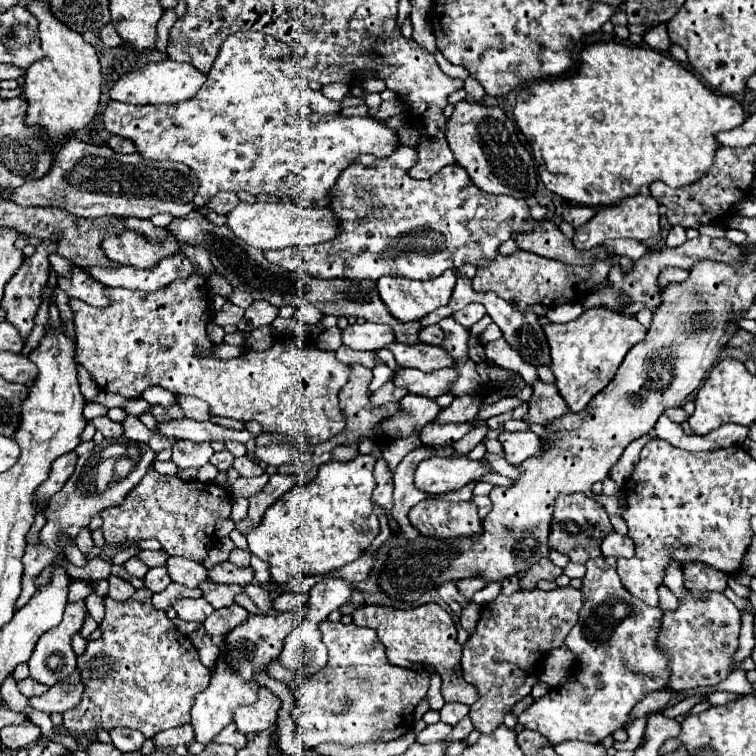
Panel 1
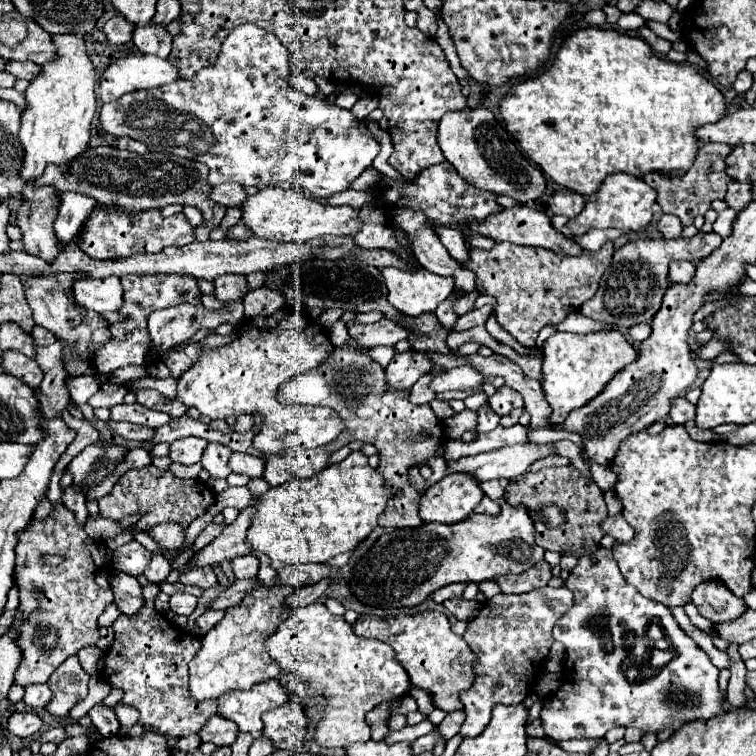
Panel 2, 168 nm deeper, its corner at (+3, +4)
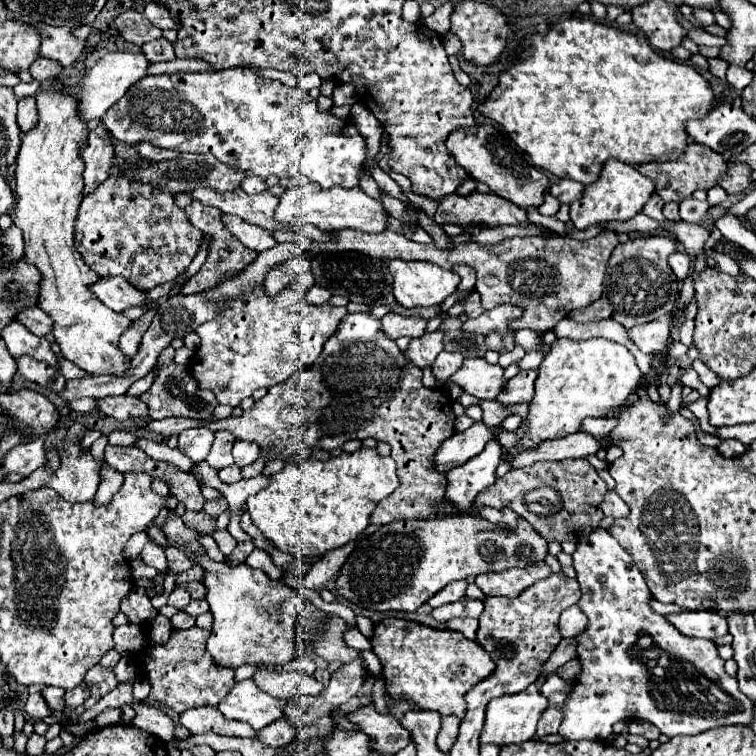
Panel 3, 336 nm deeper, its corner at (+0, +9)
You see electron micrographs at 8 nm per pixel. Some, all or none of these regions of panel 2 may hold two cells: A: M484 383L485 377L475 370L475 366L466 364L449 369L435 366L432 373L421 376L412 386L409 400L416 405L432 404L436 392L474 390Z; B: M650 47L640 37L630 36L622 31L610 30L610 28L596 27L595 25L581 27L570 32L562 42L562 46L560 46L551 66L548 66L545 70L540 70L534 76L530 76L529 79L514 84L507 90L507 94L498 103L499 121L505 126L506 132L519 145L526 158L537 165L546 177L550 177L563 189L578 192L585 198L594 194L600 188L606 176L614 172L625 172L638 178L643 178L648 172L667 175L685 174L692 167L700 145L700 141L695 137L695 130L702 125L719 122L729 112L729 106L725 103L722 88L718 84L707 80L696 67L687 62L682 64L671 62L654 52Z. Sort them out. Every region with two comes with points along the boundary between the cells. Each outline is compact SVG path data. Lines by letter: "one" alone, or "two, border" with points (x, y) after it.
A: two, border (447, 371), (437, 372), (432, 376), (429, 386), (434, 393)
B: one

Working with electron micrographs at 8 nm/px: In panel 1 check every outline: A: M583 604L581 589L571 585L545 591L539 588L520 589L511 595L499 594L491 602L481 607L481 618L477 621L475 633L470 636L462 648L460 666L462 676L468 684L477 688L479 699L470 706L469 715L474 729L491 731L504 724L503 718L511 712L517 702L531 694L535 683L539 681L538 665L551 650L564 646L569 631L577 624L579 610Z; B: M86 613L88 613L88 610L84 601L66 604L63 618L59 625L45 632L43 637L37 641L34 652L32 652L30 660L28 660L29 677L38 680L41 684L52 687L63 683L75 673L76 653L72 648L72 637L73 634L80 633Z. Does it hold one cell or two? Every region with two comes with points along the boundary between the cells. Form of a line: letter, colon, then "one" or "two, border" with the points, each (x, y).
A: one
B: one

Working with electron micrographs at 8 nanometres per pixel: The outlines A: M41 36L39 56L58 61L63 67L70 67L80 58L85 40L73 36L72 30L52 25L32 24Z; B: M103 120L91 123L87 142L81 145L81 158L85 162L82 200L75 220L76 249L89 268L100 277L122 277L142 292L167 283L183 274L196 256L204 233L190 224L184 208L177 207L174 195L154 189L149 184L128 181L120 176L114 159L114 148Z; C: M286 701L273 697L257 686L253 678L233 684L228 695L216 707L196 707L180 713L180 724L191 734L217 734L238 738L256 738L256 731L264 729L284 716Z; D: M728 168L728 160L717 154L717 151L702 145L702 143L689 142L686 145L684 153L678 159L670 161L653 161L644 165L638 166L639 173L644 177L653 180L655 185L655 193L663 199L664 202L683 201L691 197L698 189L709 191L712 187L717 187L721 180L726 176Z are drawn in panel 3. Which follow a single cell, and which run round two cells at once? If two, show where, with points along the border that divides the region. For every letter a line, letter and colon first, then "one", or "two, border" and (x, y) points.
A: one
B: two, border (115, 167), (103, 181), (82, 198)
C: two, border (216, 706), (227, 718), (244, 720), (255, 732)
D: one

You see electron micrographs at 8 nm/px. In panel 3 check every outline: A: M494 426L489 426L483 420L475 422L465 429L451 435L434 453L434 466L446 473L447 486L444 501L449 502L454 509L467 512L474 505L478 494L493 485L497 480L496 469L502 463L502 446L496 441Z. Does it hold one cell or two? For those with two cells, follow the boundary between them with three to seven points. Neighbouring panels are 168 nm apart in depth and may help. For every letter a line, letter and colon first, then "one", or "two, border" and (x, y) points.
A: two, border (495, 440), (489, 440), (478, 453), (463, 464), (451, 468), (446, 474)

